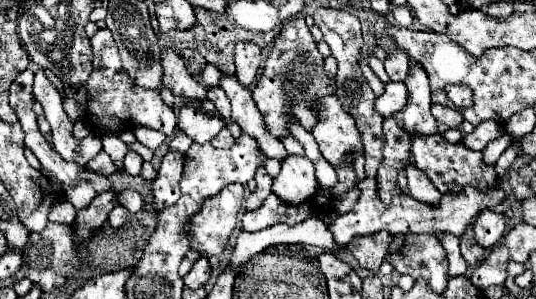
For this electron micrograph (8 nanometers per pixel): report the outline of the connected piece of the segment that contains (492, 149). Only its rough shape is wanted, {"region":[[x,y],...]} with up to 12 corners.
{"region":[[504,132],[482,150],[488,164],[496,164],[510,146],[512,136]]}

